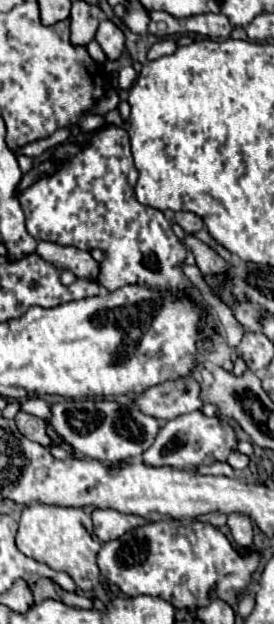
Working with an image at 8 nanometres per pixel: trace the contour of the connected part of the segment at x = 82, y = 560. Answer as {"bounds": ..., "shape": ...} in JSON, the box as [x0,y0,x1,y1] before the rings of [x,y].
{"bounds":[16,504,100,592],"shape":[[[34,504],[26,506],[16,534],[16,546],[22,554],[34,558],[50,566],[52,570],[66,572],[78,590],[92,592],[100,584],[100,570],[96,566],[96,554],[100,550],[100,542],[94,540],[92,520],[80,508],[62,508],[62,506],[44,506]]]}

